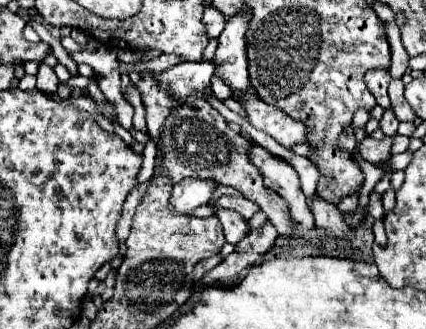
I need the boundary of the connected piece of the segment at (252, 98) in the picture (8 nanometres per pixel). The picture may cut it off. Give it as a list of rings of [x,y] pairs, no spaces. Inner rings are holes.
[[[248,94],[248,102],[240,104],[244,106],[252,126],[276,138],[284,148],[292,148],[292,144],[304,142],[304,122],[288,118],[282,110],[264,104],[260,98],[256,98],[256,94]]]

